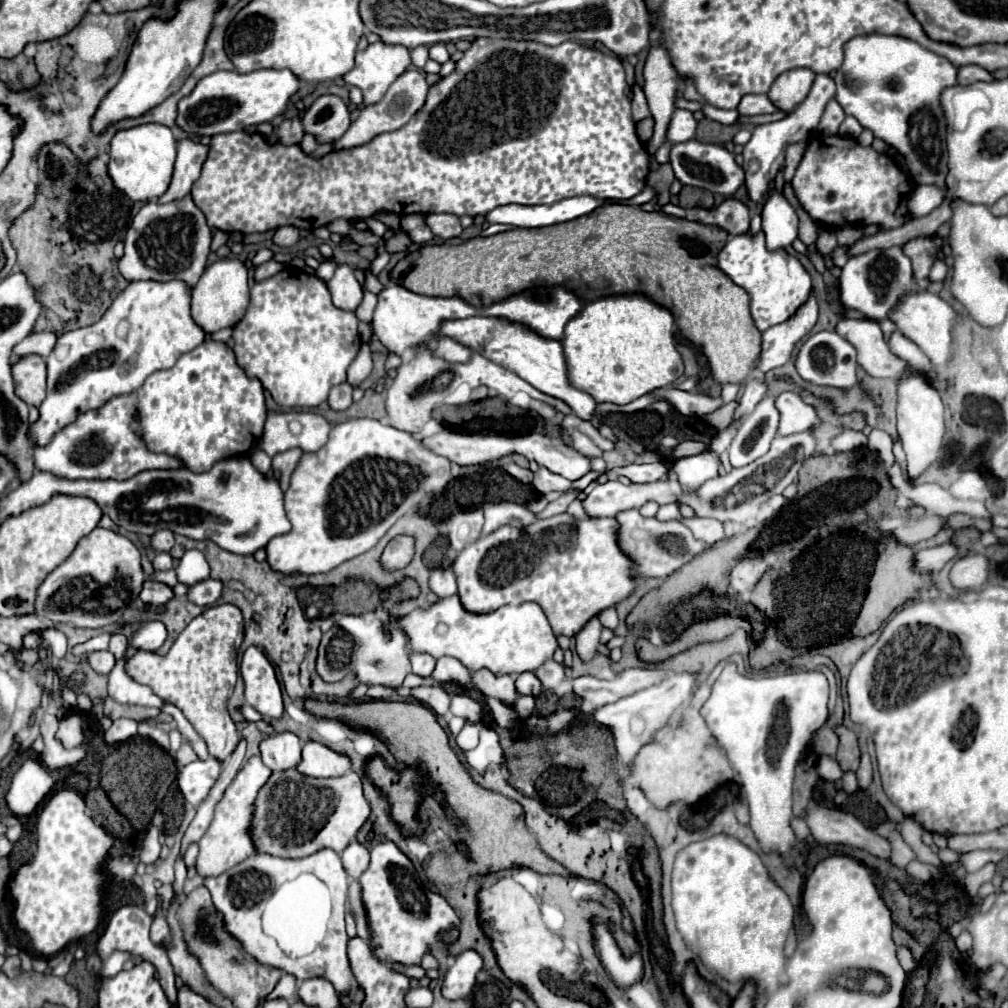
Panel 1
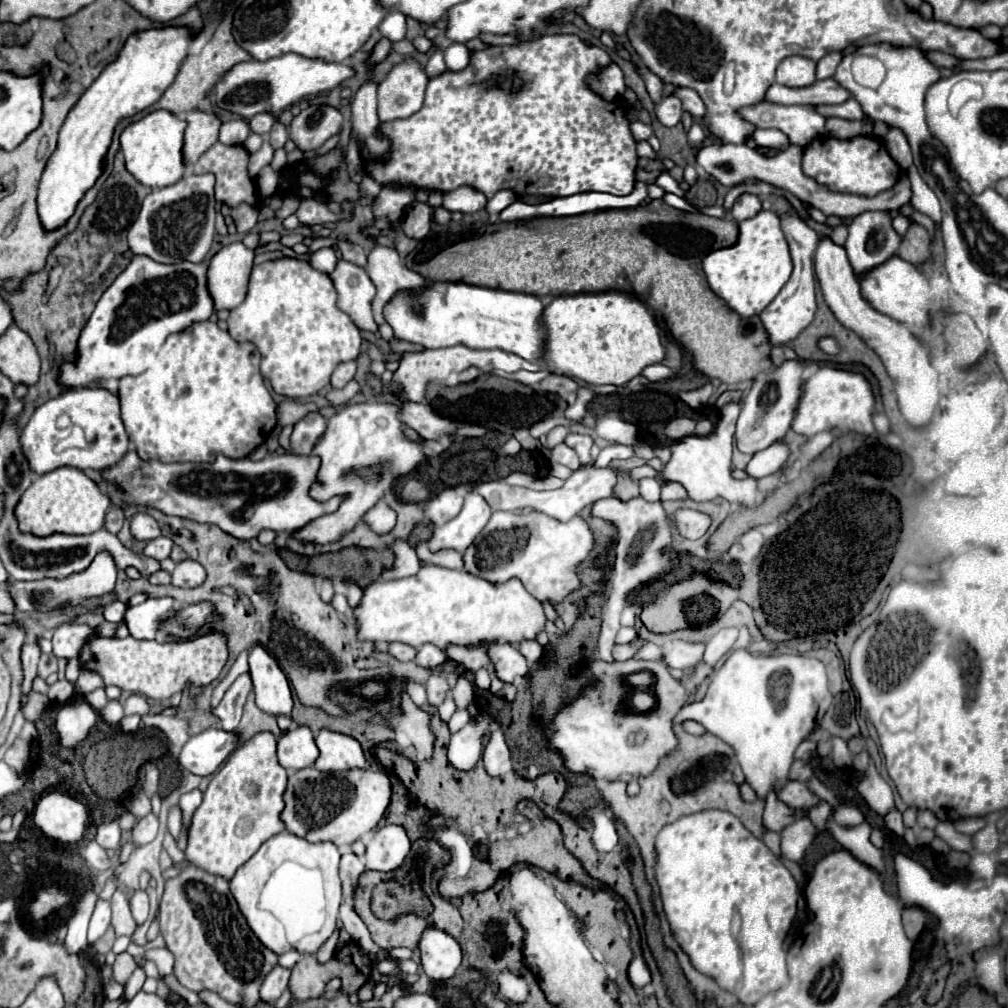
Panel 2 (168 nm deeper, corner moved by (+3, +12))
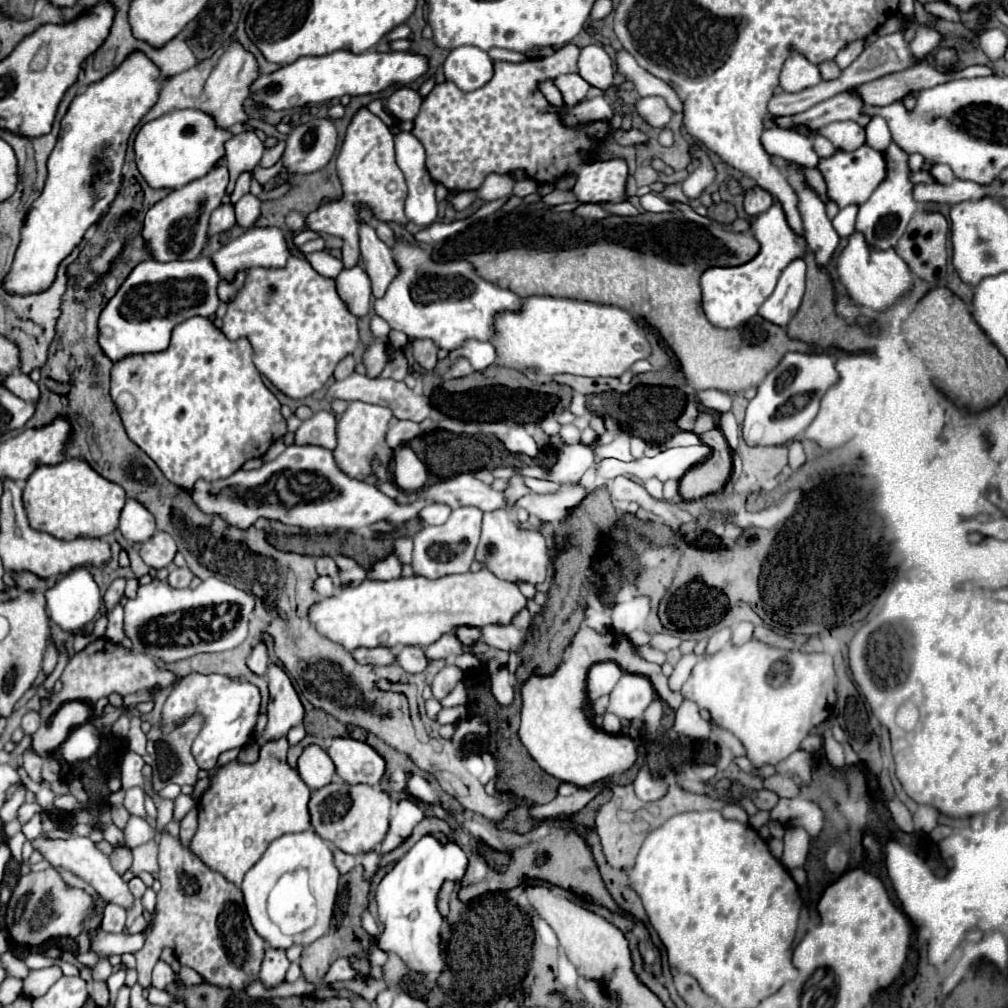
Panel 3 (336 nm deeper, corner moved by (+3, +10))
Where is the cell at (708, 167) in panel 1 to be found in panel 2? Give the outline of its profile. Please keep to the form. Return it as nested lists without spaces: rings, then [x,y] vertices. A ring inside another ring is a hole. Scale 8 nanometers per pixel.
[[[711,144],[711,146],[703,146],[703,148],[697,150],[697,164],[707,174],[717,178],[723,186],[735,186],[735,184],[741,184],[745,180],[763,180],[763,182],[769,182],[769,184],[773,184],[777,188],[783,188],[783,190],[791,192],[801,202],[813,204],[825,216],[833,214],[833,216],[839,216],[839,218],[853,218],[853,216],[857,216],[857,214],[861,214],[865,210],[891,210],[891,212],[897,212],[901,206],[909,204],[909,200],[911,200],[911,184],[909,184],[907,176],[899,178],[899,182],[891,190],[885,190],[885,192],[881,192],[881,194],[877,194],[873,198],[831,192],[825,186],[817,184],[813,178],[803,174],[801,158],[803,158],[803,150],[799,146],[789,146],[781,154],[775,154],[773,158],[765,158],[757,150],[753,150],[753,148],[745,146],[745,144],[739,144],[739,146],[737,144]]]

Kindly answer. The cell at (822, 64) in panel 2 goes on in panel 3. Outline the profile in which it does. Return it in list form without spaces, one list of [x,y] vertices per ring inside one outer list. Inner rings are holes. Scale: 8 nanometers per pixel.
[[[861,40],[861,42],[851,42],[851,44],[845,46],[833,60],[835,60],[837,66],[843,70],[843,68],[847,68],[847,66],[861,54],[861,50],[863,50],[863,40]]]

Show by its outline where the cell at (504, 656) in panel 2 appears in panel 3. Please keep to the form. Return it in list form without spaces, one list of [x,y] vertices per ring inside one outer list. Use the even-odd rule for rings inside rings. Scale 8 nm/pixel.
[[[461,628],[461,630],[455,630],[455,636],[461,640],[461,644],[465,644],[465,646],[473,646],[475,642],[481,640],[481,630]]]

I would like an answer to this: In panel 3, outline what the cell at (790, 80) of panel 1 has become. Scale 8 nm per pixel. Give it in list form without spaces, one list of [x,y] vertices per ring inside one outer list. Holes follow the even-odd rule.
[[[793,52],[783,68],[781,68],[781,76],[779,76],[779,86],[785,92],[799,92],[803,88],[815,86],[821,82],[821,74],[819,68],[815,64],[811,64],[803,54]]]

